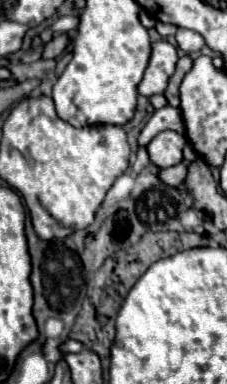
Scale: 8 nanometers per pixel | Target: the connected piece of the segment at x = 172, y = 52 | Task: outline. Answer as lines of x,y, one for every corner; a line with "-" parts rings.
167,40
153,42
153,54
151,54
149,66
145,70
145,76
139,84
139,94
147,96
147,98
151,98
153,94
163,94
169,78
175,72
177,60
179,60
179,56
177,56
177,48
173,44
169,44

